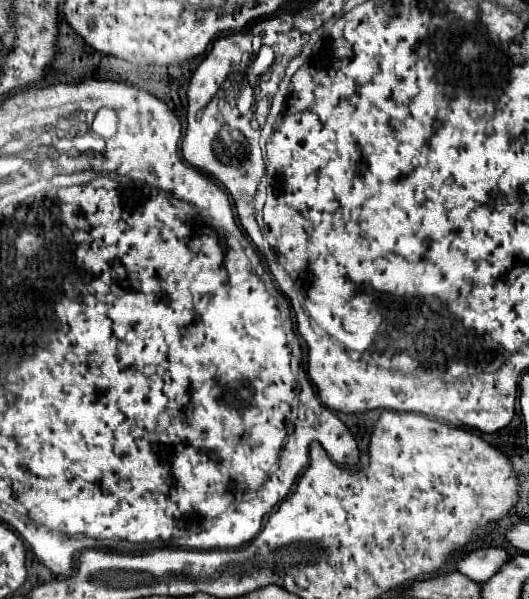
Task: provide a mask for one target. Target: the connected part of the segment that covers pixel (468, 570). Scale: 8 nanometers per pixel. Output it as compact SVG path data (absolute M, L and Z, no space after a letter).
M474 549L468 553L460 553L454 557L454 569L476 583L484 583L490 579L502 563L508 561L508 553L504 549Z

